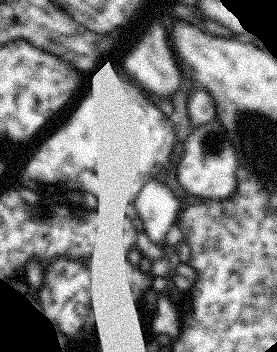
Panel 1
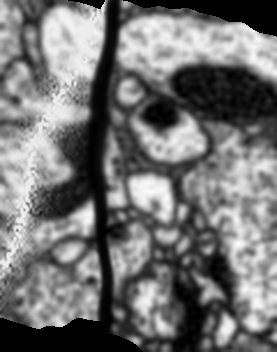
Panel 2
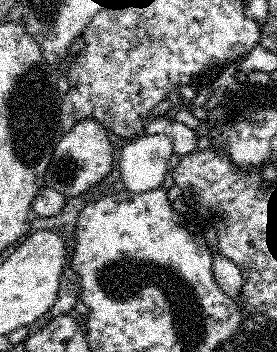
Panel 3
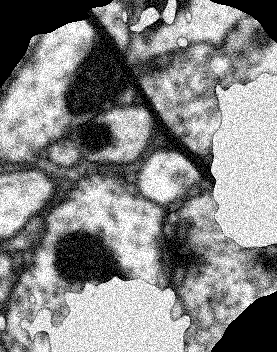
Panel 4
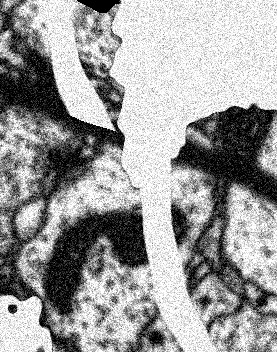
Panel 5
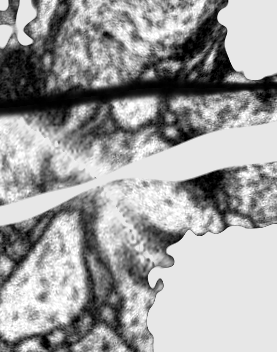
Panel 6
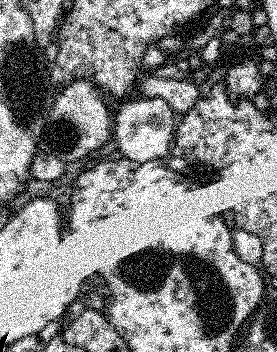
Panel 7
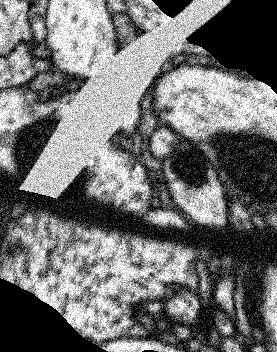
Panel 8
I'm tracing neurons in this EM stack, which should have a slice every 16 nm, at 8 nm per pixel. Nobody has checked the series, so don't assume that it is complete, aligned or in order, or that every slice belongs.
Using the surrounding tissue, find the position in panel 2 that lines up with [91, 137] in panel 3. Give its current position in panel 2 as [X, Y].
[190, 147]

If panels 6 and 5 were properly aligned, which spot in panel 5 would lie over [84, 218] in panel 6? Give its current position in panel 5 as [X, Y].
[225, 191]

